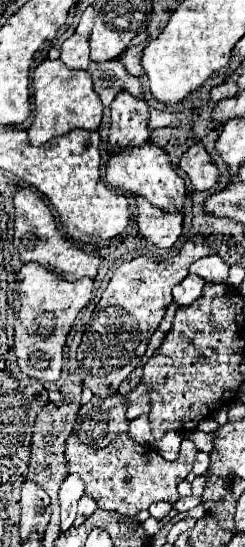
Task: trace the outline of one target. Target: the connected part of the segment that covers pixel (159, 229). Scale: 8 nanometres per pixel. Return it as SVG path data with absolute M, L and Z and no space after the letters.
M137 196L137 224L139 232L145 240L153 242L159 248L171 248L181 236L183 228L183 212L165 212L149 204L143 196Z

